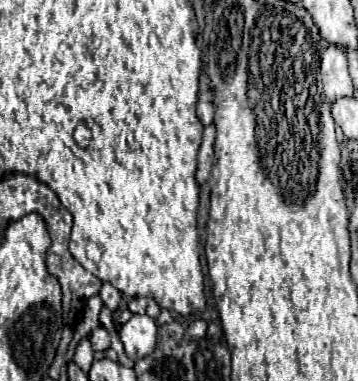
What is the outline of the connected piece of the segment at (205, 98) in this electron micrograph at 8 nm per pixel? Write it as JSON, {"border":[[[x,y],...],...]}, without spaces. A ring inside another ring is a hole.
{"border":[[[207,89],[201,93],[199,103],[197,103],[197,115],[201,119],[203,125],[213,123],[213,115],[215,115],[215,107],[213,107],[213,89]]]}

